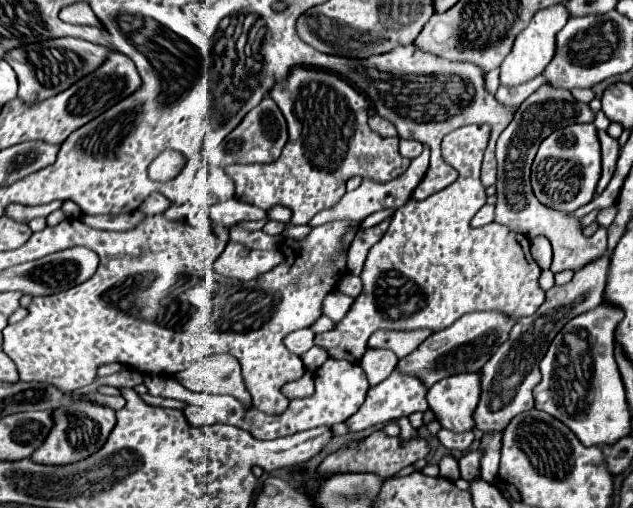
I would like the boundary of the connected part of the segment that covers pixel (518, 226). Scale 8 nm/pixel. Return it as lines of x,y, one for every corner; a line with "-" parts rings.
542,86
532,96
528,96
522,106
518,108
512,124
500,134
496,142
496,160
498,160
498,180
496,180
496,222
508,226
510,230
522,232
526,236
542,234
550,240
553,250
551,271
578,270
590,260
596,260
606,252
606,236
608,228
598,228
598,232
592,238
586,238
582,234
580,220
574,218
568,212
552,210
544,204
540,204
526,180
522,180
522,174
530,174
532,160
536,156
536,148
540,146
540,140
550,136
554,130
576,124
576,122
594,122
596,114
590,110
588,104
576,102
574,96
564,88
554,86

